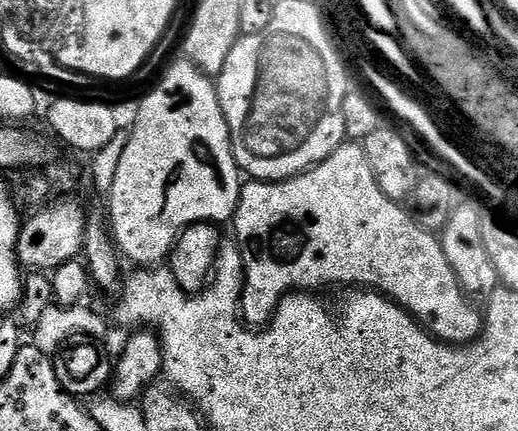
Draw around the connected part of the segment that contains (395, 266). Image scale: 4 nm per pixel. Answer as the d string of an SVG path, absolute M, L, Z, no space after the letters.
M343 143L329 158L290 180L242 185L233 217L234 239L243 251L243 294L239 297L242 319L251 326L266 326L283 297L292 290L314 293L319 290L315 288L330 284L351 284L347 286L382 292L444 344L466 346L478 340L484 313L471 305L472 297L457 282L440 237L424 228L400 201L385 195L377 186L377 178L373 178L373 170L369 170L362 143L351 143Z

